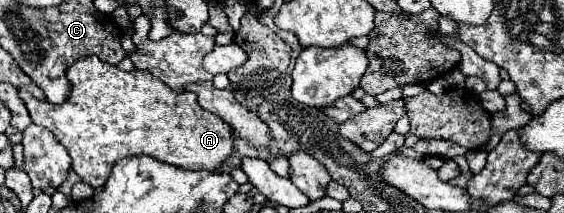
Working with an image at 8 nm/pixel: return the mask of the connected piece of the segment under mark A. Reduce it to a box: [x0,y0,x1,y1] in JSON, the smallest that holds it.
[20,57,236,189]

